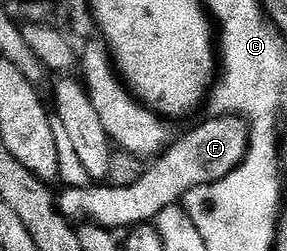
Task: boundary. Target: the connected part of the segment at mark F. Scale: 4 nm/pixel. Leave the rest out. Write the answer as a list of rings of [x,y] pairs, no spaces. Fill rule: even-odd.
[[[222,115],[210,117],[210,120],[204,122],[202,125],[194,128],[192,131],[188,132],[186,135],[182,136],[178,141],[171,142],[166,150],[160,155],[153,163],[155,163],[151,168],[150,166],[143,172],[139,181],[136,184],[130,186],[116,187],[113,185],[91,185],[89,187],[66,187],[63,190],[63,195],[59,194],[57,196],[58,201],[58,211],[65,219],[71,221],[89,221],[91,223],[97,223],[99,227],[105,227],[107,230],[121,231],[120,229],[126,227],[125,229],[132,229],[142,223],[149,223],[157,220],[160,212],[163,212],[167,207],[177,206],[192,189],[198,187],[203,187],[206,184],[214,184],[216,181],[223,180],[224,177],[230,175],[234,172],[236,168],[241,165],[244,157],[247,155],[247,149],[250,147],[250,131],[244,119],[241,116],[236,115]]]

